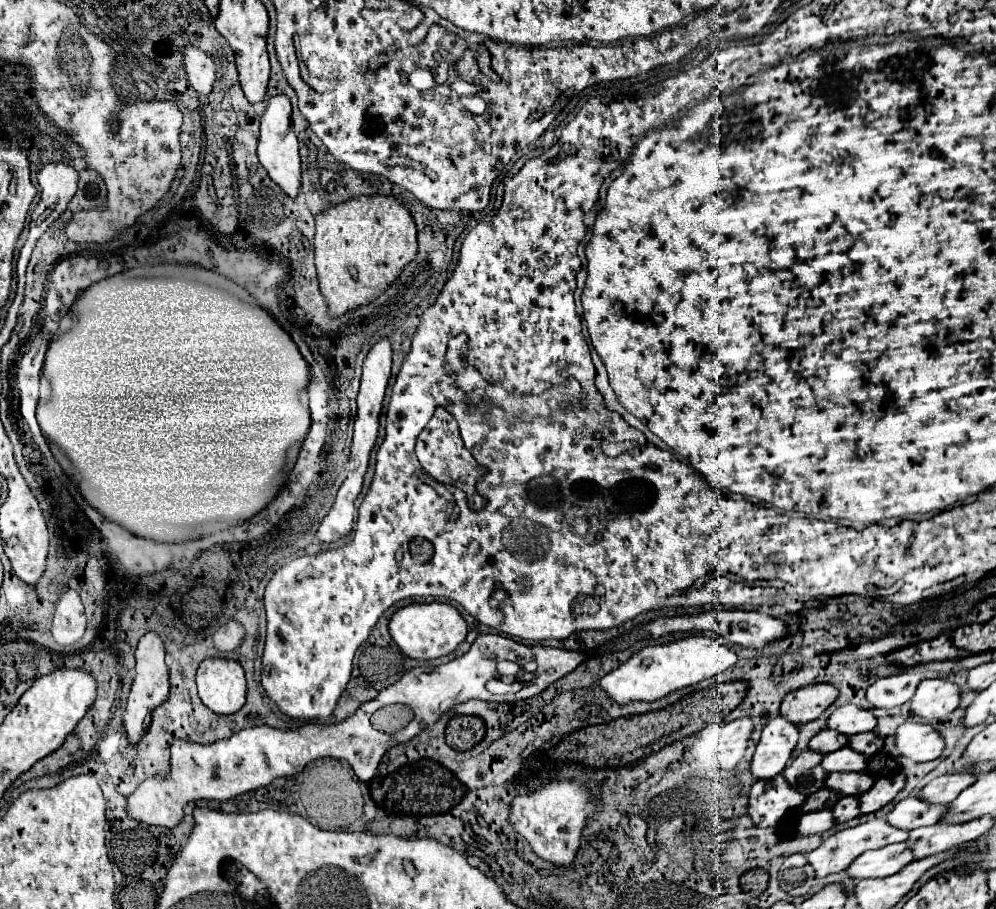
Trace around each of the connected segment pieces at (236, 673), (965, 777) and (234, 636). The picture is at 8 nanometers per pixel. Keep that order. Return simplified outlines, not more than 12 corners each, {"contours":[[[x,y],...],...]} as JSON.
{"contours":[[[205,659],[197,689],[213,713],[245,705],[245,671]],[[971,771],[945,773],[921,789],[927,803],[949,805],[977,781]],[[229,621],[213,635],[219,651],[235,651],[245,639],[245,627]]]}

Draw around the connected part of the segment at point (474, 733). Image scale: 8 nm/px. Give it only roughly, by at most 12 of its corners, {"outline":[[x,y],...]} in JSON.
{"outline":[[475,715],[447,723],[449,747],[467,751],[483,739],[485,723]]}

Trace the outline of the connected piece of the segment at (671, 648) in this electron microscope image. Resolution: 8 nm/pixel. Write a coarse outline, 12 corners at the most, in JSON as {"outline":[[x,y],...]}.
{"outline":[[689,635],[637,651],[599,685],[617,703],[657,701],[737,663]]}

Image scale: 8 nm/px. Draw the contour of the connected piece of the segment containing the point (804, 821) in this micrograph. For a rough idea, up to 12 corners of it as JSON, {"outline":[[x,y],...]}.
{"outline":[[831,809],[805,813],[799,833],[815,835],[835,825]]}

